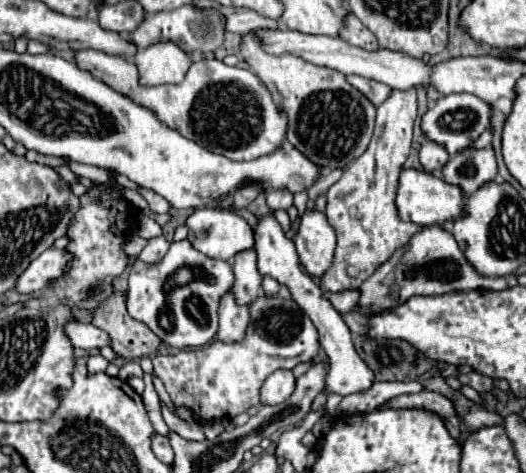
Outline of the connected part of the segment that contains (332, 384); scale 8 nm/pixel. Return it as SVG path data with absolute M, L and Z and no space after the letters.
M267 213L263 217L259 217L259 223L255 227L255 253L257 253L257 265L259 271L263 275L269 275L273 279L277 279L279 283L285 283L295 299L295 303L309 315L309 319L315 323L317 331L319 331L319 343L325 349L331 369L327 375L327 389L325 393L321 393L315 401L313 401L313 411L319 411L325 405L325 397L329 391L343 395L349 393L357 393L357 391L365 391L371 387L373 383L373 371L361 361L361 357L355 353L353 343L351 343L351 333L349 327L343 323L341 315L335 311L335 307L331 307L331 303L327 303L327 299L323 297L323 291L317 283L313 283L313 279L303 273L297 251L293 241L289 241L285 237L285 231L281 229L281 225L277 223L277 219L273 217L273 213Z

